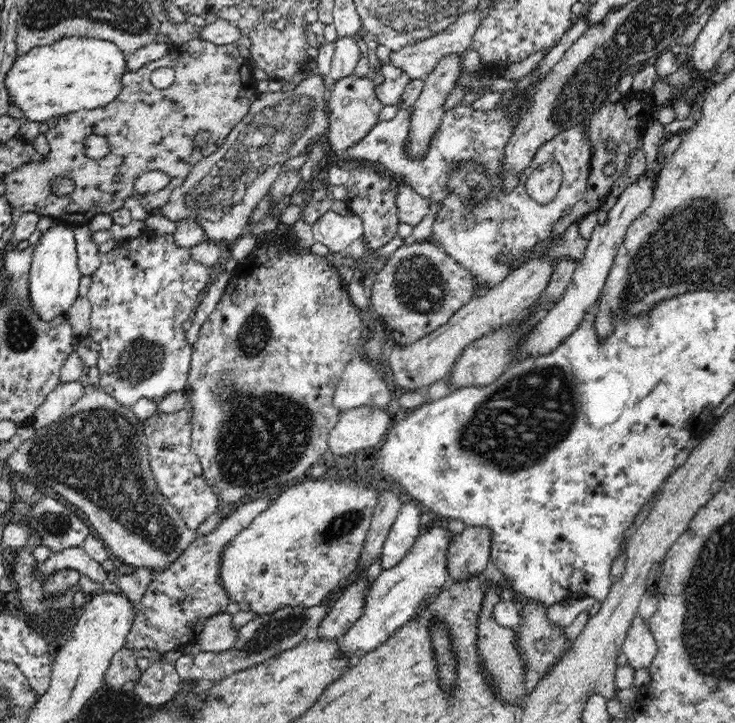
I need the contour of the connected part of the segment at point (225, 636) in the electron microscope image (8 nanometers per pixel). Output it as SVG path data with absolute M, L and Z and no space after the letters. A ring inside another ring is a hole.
M218 612L208 618L193 643L194 652L222 652L234 646L237 630L232 627L232 615Z

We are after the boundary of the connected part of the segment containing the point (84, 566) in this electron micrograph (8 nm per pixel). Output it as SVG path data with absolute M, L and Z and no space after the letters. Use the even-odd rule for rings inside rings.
M66 548L35 566L35 576L53 575L62 569L72 569L101 584L100 591L122 593L122 589L108 579L102 563L96 562L80 548Z

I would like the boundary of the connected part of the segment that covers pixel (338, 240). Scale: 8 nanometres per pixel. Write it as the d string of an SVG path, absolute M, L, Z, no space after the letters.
M329 210L312 224L313 238L328 247L330 253L345 251L356 238L363 236L363 222L355 215L342 216Z

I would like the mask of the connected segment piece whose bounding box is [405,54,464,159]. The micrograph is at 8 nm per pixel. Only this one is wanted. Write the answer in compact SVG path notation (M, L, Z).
M450 54L442 58L433 72L425 78L423 91L420 93L418 100L414 104L414 112L409 118L409 135L407 145L405 146L405 153L409 158L424 158L425 151L428 150L428 142L432 140L433 134L438 130L438 126L444 118L444 101L454 88L455 82L462 74L462 54Z

